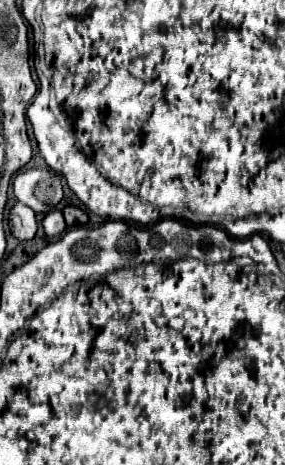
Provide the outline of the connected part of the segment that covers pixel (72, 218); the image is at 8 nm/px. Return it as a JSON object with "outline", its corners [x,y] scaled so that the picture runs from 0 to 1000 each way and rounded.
{"outline":[[[239,441],[239,445],[225,445],[218,458],[225,458],[225,471],[232,471],[239,488],[295,488],[309,480],[309,462],[274,445]]]}

